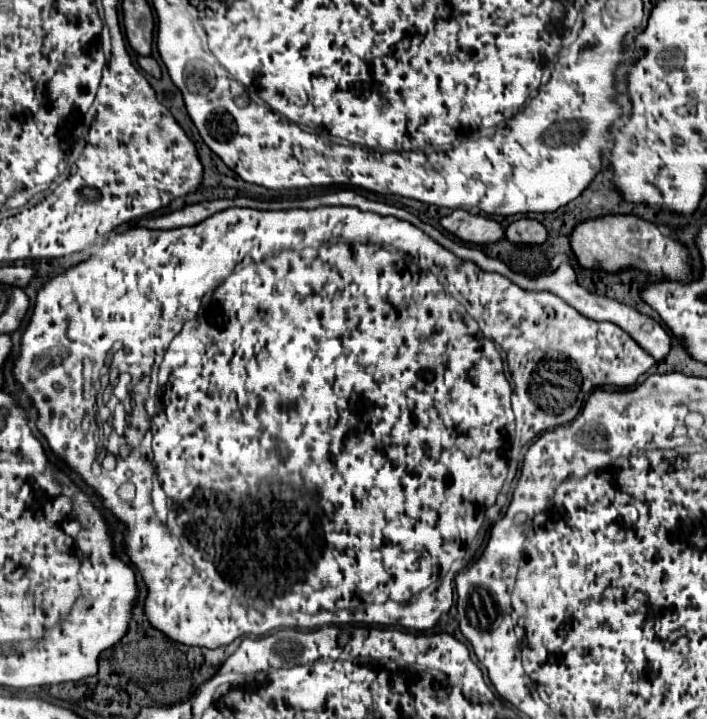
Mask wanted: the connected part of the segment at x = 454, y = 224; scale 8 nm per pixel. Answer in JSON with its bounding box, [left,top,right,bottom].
[441,209,503,243]

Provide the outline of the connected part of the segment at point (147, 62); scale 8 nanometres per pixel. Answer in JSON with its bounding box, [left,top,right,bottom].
[137,55,161,77]

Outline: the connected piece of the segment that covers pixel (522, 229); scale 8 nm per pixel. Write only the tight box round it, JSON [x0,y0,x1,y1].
[505,219,547,243]

